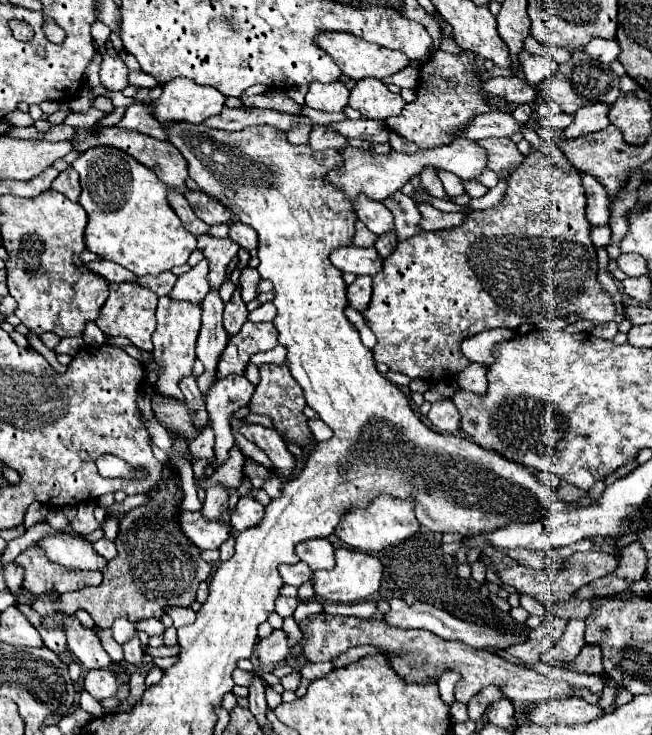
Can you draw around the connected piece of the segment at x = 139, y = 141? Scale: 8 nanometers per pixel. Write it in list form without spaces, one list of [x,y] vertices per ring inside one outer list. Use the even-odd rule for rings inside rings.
[[[96,124],[90,126],[90,128],[78,128],[76,130],[76,136],[70,138],[74,150],[78,152],[86,152],[88,148],[98,148],[98,146],[112,146],[112,148],[118,148],[126,154],[130,154],[136,162],[144,164],[146,168],[152,168],[156,172],[156,176],[170,188],[174,190],[180,190],[188,178],[188,164],[186,160],[180,156],[178,148],[172,146],[170,142],[160,142],[152,136],[146,136],[146,134],[140,134],[140,132],[130,132],[130,130],[122,130],[118,126],[110,126],[110,128],[104,128],[100,130]]]

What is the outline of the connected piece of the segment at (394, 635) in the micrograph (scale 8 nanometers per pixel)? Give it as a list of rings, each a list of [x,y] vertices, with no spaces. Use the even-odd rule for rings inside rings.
[[[326,612],[314,614],[306,618],[300,624],[302,630],[302,656],[308,662],[326,662],[334,660],[338,654],[342,654],[346,648],[360,646],[360,644],[372,644],[380,648],[380,654],[388,660],[390,668],[408,684],[428,684],[438,682],[440,676],[446,670],[452,670],[460,674],[460,682],[454,688],[454,696],[458,702],[466,704],[472,696],[476,696],[486,686],[498,686],[506,698],[512,702],[544,702],[548,698],[566,698],[576,692],[584,692],[586,688],[574,688],[568,686],[568,682],[558,682],[548,676],[536,674],[528,668],[510,664],[502,660],[500,656],[488,652],[488,650],[476,650],[472,646],[466,646],[464,642],[454,640],[440,640],[432,632],[424,630],[402,630],[394,628],[384,622],[384,614],[376,612],[372,618],[346,618],[346,616],[330,616]]]

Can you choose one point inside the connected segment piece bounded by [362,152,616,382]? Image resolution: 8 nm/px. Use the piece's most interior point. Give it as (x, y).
(530, 257)

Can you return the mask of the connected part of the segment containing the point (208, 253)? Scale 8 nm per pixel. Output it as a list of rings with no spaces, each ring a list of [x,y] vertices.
[[[210,234],[196,236],[196,240],[198,240],[200,252],[204,254],[204,258],[210,264],[210,274],[208,274],[210,286],[212,288],[220,288],[224,278],[226,278],[224,270],[226,270],[228,262],[238,254],[240,246],[234,240],[230,240],[230,238],[214,238]]]

